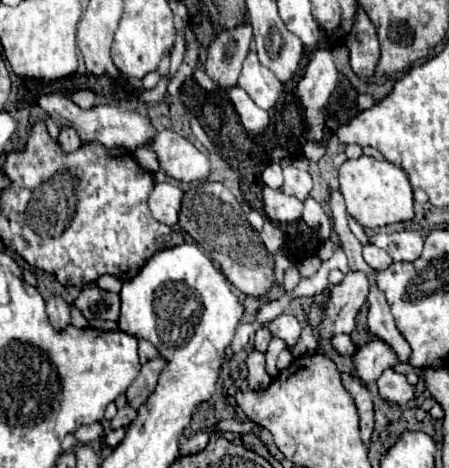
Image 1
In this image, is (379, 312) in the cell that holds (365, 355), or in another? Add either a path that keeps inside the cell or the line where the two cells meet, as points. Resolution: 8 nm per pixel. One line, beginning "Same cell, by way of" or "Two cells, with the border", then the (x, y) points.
Two cells, with the border (374, 338), (388, 344), (396, 352), (400, 362), (409, 363)

